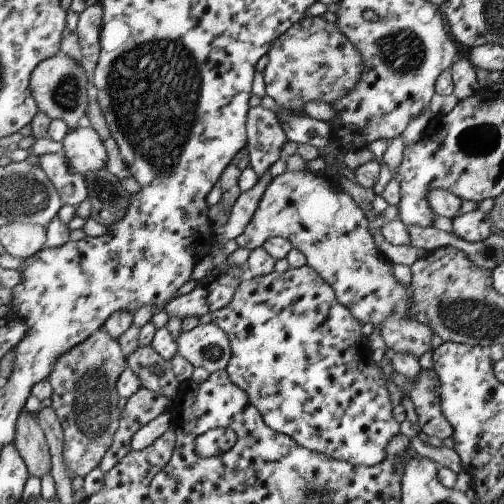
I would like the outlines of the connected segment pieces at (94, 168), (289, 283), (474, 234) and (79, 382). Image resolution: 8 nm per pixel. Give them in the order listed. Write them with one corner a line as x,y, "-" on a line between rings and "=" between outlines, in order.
86,121
69,130
62,144
73,173
85,176
87,172
100,172
107,168
108,154
103,140
=
310,266
291,268
283,274
273,271
264,277
250,276
248,280
242,282
236,288
236,294
232,296
230,304
224,306
222,310
212,314
213,324
219,326
227,333
231,340
231,361
225,369
232,384
242,388
250,402
259,410
264,424
275,432
291,437
299,445
312,452
322,453
330,456
334,460
348,462
353,466
376,466
386,460
386,451
392,438
400,433
400,423
393,416
392,402
387,388
388,379
384,376
382,368
378,366
377,356
372,354
369,338
362,334
362,322
356,320
351,314
351,310
340,304
335,296
335,290
316,273
=
477,209
453,220
452,233
470,243
484,242
493,232
490,214
=
98,330
84,343
72,347
53,365
53,371
48,375
48,380
53,386
51,396
51,407
56,411
63,433
64,459
66,467
71,474
72,480
75,477
86,477
86,475
97,468
112,445
112,436
118,430
118,376
127,370
127,357
119,345
119,341
112,338
107,332

